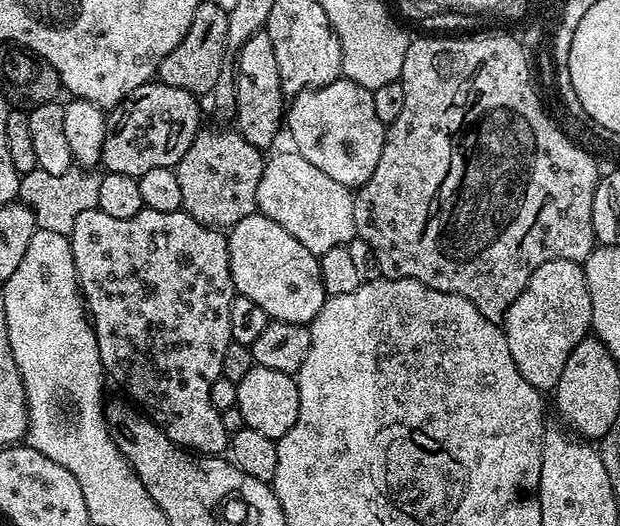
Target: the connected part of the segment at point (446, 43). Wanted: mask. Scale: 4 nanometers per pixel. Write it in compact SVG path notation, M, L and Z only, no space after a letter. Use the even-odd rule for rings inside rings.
M424 37L411 38L408 53L404 53L404 69L400 82L404 85L404 109L400 117L386 127L384 149L380 161L376 161L376 170L372 177L353 192L354 230L357 238L363 239L374 250L374 259L383 276L387 279L415 279L437 291L452 293L472 301L488 321L501 324L506 318L510 303L528 285L532 273L540 265L557 259L582 263L592 254L596 246L592 229L591 191L594 185L594 164L582 152L575 150L554 127L543 118L531 95L530 85L526 81L526 64L523 62L519 47L510 39L483 40L472 37Z

